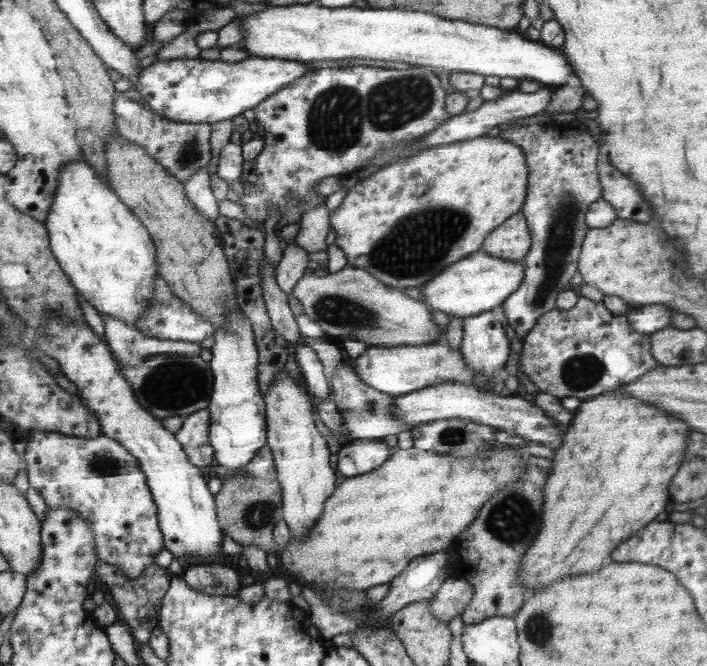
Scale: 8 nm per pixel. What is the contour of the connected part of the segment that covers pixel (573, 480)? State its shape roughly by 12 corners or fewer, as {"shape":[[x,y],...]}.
{"shape":[[580,401],[519,561],[529,593],[599,570],[667,504],[687,426]]}

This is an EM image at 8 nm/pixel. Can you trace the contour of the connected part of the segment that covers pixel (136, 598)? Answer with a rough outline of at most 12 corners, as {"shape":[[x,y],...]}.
{"shape":[[95,563],[137,647],[148,643],[171,575],[155,563],[137,579]]}

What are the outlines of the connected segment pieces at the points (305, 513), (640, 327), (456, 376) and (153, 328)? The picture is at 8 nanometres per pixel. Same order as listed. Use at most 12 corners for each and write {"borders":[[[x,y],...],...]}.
{"borders":[[[285,374],[262,395],[282,521],[300,540],[334,494],[309,396]],[[664,305],[632,306],[624,315],[635,332],[651,335],[669,326]],[[445,342],[366,347],[363,384],[393,397],[451,381],[473,384]],[[156,273],[137,330],[199,343],[214,327]]]}

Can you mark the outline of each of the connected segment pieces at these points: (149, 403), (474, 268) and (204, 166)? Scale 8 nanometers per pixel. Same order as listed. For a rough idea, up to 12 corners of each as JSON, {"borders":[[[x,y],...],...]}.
{"borders":[[[167,352],[119,372],[155,418],[208,405],[199,355]],[[481,249],[418,287],[427,310],[491,311],[522,283],[523,262]],[[120,94],[119,136],[182,183],[208,170],[210,124],[161,119]]]}

